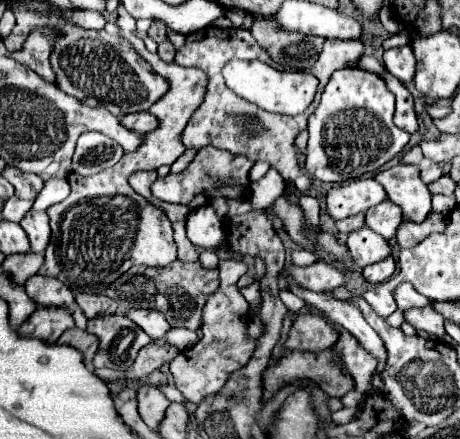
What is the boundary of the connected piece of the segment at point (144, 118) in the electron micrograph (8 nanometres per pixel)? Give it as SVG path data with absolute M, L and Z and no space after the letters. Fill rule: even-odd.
M134 112L134 114L126 114L120 122L122 122L126 128L130 128L132 132L138 132L138 134L148 134L148 132L156 130L156 126L158 126L156 116L152 116L150 112Z

